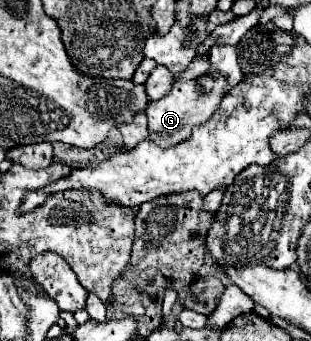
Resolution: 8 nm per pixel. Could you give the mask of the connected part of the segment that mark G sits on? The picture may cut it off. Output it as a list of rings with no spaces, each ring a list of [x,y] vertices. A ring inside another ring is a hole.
[[[202,75],[186,83],[176,83],[166,97],[150,103],[146,109],[150,141],[154,141],[158,147],[170,147],[178,145],[180,141],[186,141],[194,125],[210,119],[210,113],[218,109],[218,101],[222,101],[226,91],[228,91],[226,81],[222,81],[222,77],[210,77],[210,75]]]

